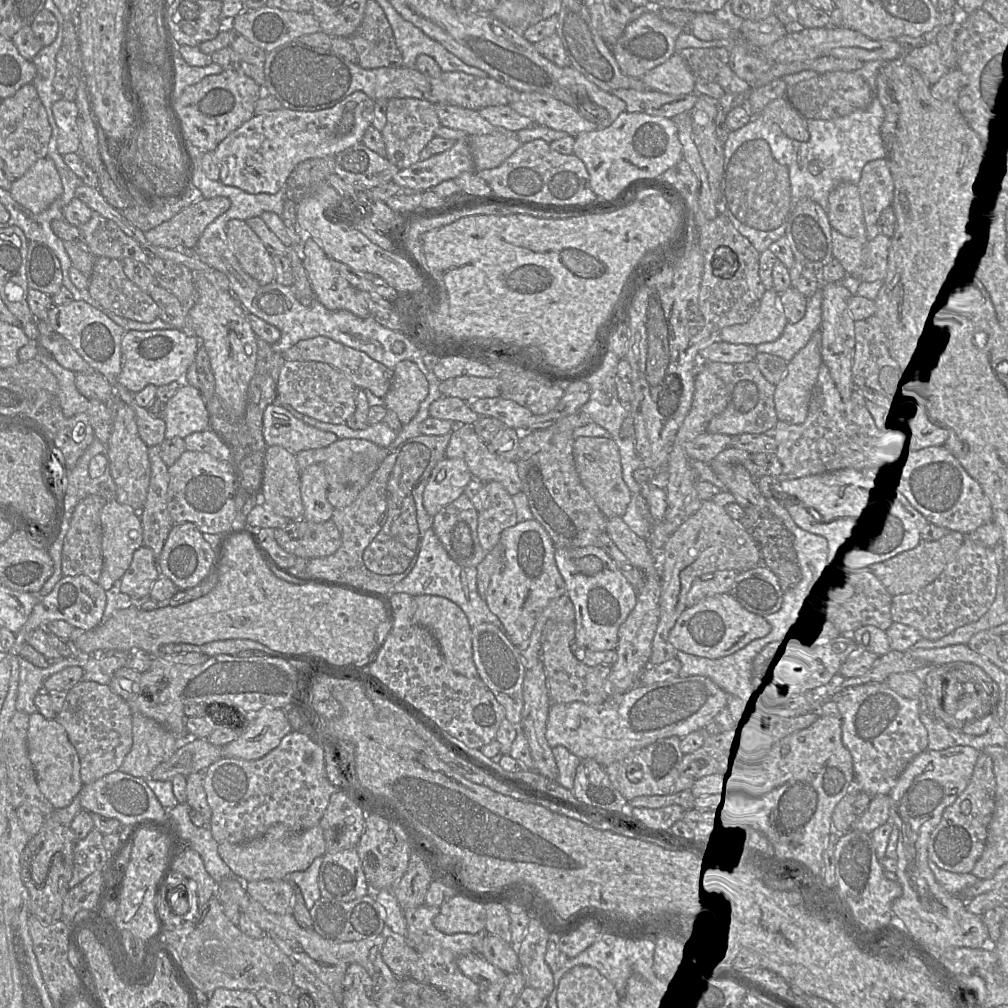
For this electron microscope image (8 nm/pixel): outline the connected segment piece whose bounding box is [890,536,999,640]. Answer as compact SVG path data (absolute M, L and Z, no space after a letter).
M966 536L962 546L936 579L919 590L892 597L892 622L913 627L925 639L942 638L982 617L995 599L998 583L999 566L993 548Z

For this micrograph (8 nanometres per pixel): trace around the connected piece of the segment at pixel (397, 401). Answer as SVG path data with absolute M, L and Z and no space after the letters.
M409 360L401 361L394 368L392 385L384 397L385 407L406 425L417 414L428 392L428 381L418 366Z

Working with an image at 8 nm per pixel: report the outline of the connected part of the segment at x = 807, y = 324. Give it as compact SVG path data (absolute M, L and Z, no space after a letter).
M820 287L807 298L803 318L796 323L788 322L778 339L756 345L756 351L780 356L789 362L800 349L805 347L813 333L820 329L821 322L822 290Z

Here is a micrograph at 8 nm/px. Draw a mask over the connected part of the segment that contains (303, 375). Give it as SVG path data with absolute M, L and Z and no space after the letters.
M285 361L276 382L277 400L283 405L290 406L308 417L330 424L345 424L354 413L356 389L359 388L338 369L326 363L313 361Z

